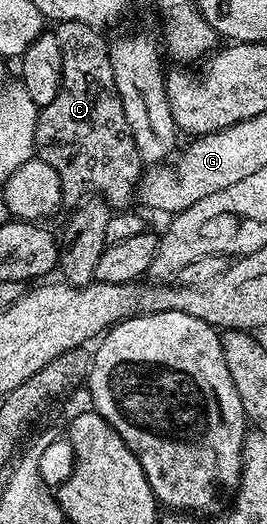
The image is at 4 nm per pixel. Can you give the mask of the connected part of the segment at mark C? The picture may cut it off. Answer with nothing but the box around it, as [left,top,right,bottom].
[34,21,132,173]

